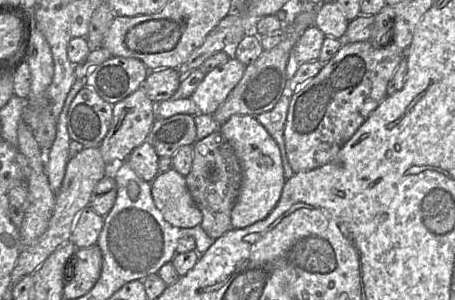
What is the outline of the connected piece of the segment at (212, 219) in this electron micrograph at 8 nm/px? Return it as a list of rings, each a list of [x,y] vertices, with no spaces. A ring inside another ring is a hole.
[[[220,129],[193,144],[193,161],[185,177],[190,194],[202,213],[200,226],[214,240],[233,229],[231,211],[242,182],[242,168],[232,146]]]

